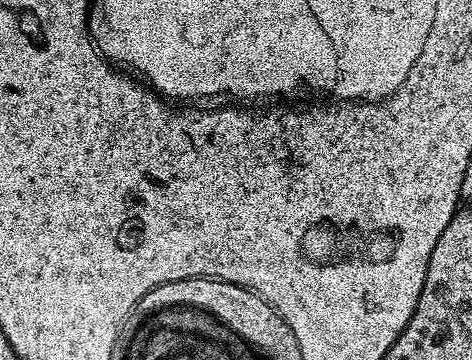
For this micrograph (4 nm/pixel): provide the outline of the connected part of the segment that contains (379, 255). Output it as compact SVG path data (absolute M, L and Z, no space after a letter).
M329 215L307 224L296 240L300 258L314 268L343 267L346 263L355 262L361 262L363 265L388 264L394 259L398 241L398 231L394 231L393 227L337 220Z

